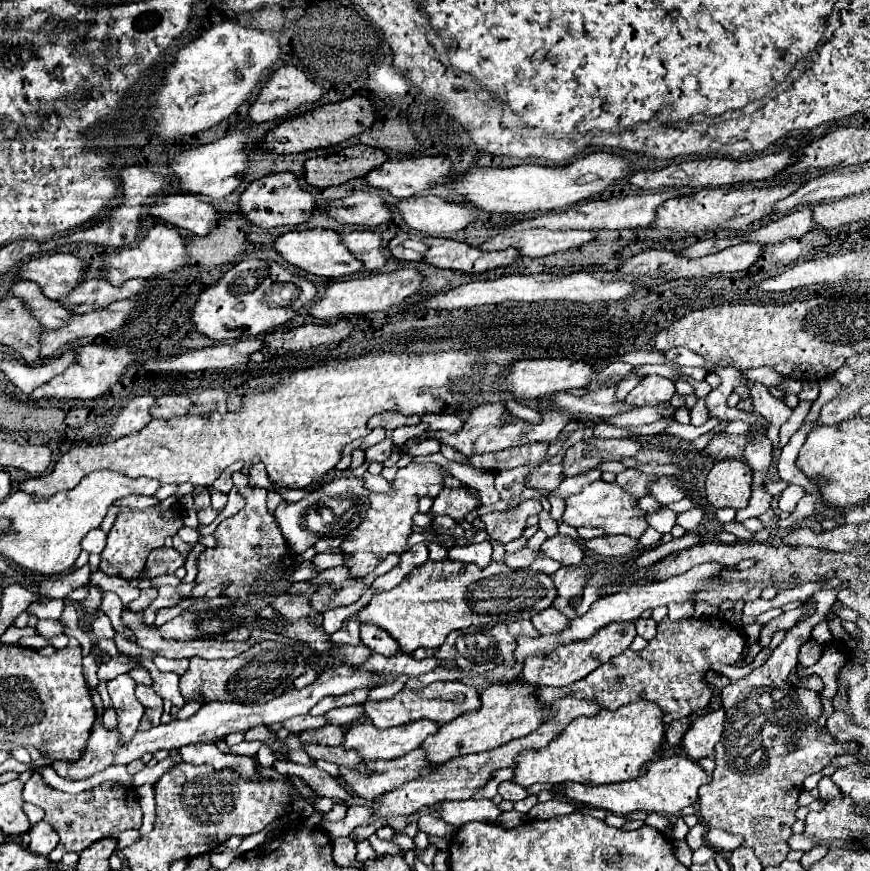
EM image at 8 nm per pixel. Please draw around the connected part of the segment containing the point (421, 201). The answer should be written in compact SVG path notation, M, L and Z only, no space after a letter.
M413 196L397 202L395 206L401 214L401 220L417 232L427 236L445 236L449 232L463 230L469 222L475 220L479 212L473 206L443 202L437 196Z

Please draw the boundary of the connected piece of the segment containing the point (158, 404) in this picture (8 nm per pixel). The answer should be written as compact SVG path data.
M159 396L153 404L151 416L153 418L173 418L173 416L183 416L191 408L191 400L187 396Z

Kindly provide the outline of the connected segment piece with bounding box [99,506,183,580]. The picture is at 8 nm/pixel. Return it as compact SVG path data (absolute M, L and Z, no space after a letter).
M159 506L147 508L143 512L121 508L121 512L115 520L115 526L111 528L111 532L107 536L107 546L101 552L99 570L107 576L119 576L123 580L137 578L141 568L145 566L145 558L149 556L149 552L155 550L155 548L161 548L165 538L173 536L181 526L183 526L183 522L173 510L161 512Z

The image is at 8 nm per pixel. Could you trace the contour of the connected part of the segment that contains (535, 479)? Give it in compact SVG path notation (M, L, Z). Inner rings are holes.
M543 462L541 466L537 466L535 470L529 472L529 476L527 476L527 486L529 486L529 488L555 490L555 488L561 484L561 480L563 480L561 470L563 470L561 464L547 464L547 462Z

